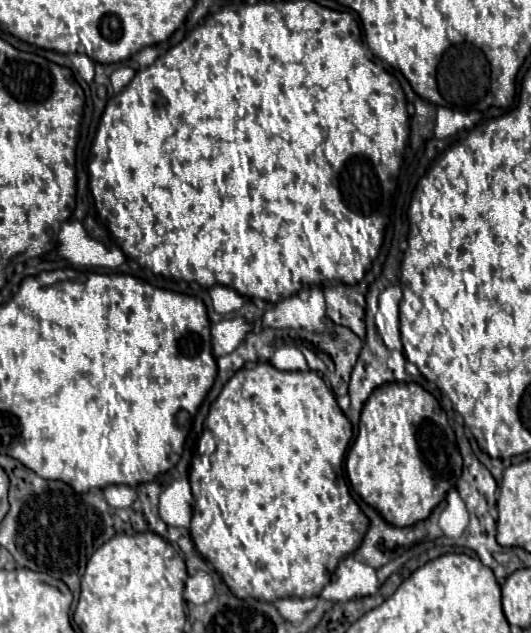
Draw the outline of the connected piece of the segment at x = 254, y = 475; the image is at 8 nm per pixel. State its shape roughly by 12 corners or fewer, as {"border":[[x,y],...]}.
{"border":[[311,370],[209,410],[189,532],[237,598],[319,596],[369,524]]}

